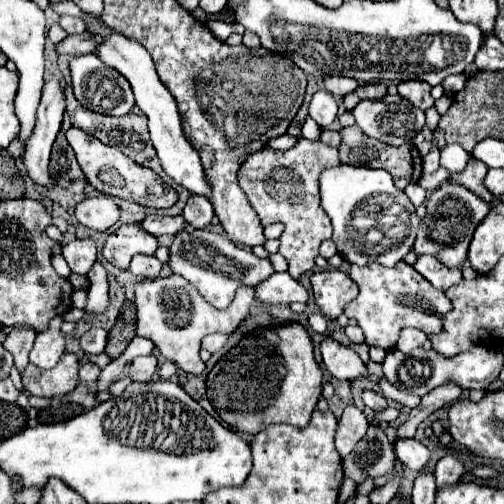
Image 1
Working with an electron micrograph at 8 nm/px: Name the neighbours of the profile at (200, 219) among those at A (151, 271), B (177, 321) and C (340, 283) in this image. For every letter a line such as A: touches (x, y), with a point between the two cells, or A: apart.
A: apart
B: apart
C: apart

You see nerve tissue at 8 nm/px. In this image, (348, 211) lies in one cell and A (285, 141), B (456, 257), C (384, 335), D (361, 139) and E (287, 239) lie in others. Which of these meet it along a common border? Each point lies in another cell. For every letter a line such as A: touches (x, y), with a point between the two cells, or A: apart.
A: apart
B: touches (416, 234)
C: touches (378, 264)
D: touches (376, 168)
E: touches (320, 198)

